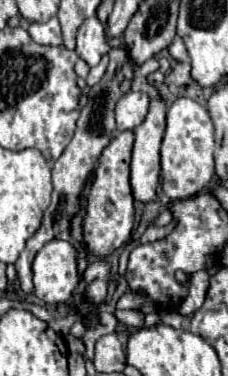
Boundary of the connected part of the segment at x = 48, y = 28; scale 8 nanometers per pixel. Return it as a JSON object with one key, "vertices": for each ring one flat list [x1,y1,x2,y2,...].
{"vertices":[[53,17,53,19,45,21,45,23,31,23,29,35,39,45,63,45,61,25,59,25,57,17]]}

